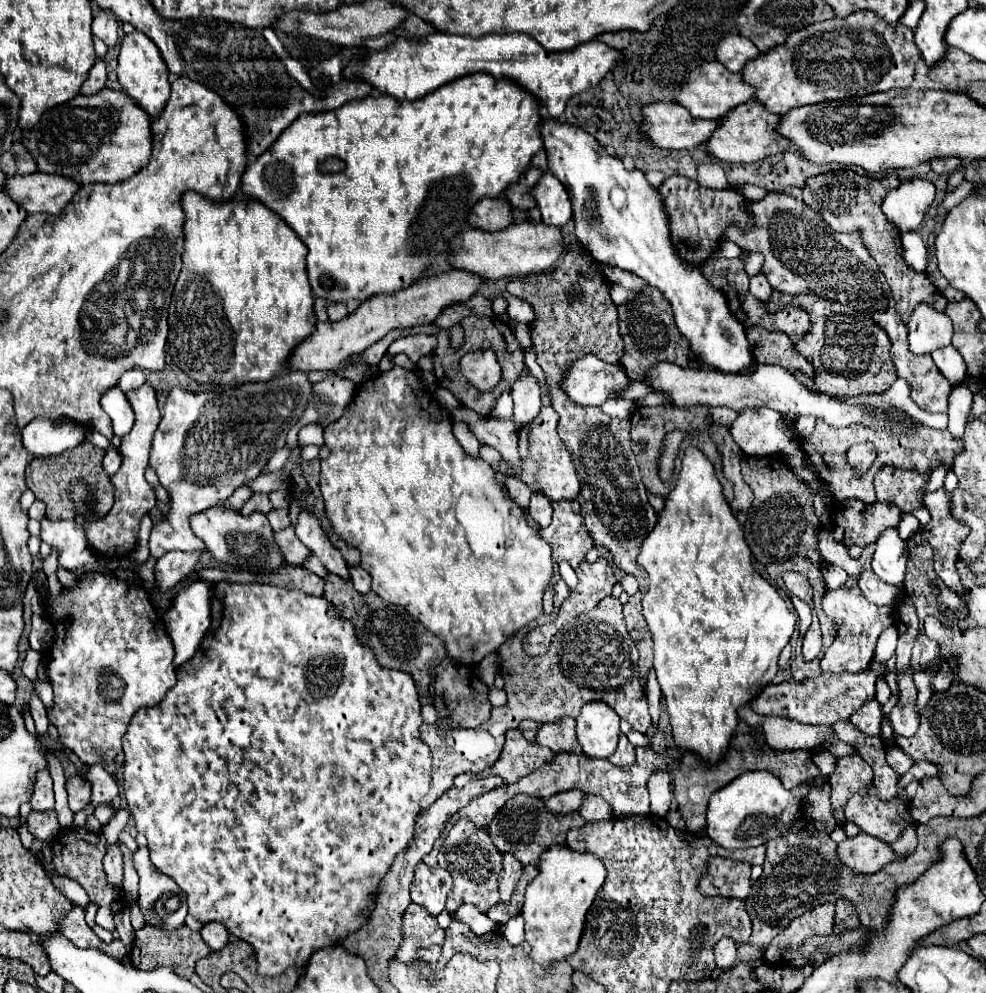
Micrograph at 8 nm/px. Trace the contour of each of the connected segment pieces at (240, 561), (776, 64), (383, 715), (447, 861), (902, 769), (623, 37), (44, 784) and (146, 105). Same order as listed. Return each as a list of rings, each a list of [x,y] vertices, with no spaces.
[[[213,507],[209,511],[193,515],[191,529],[197,537],[201,537],[207,551],[217,561],[237,565],[237,569],[275,571],[285,563],[281,551],[273,543],[273,529],[263,513],[251,513],[249,517],[243,517],[239,511],[233,511],[229,507]]]
[[[855,11],[845,19],[829,19],[803,27],[801,31],[789,35],[781,47],[773,51],[759,53],[755,59],[749,59],[741,71],[743,81],[755,89],[755,99],[765,105],[771,113],[783,115],[793,107],[813,105],[829,99],[855,99],[865,97],[877,91],[889,91],[895,87],[909,87],[915,75],[917,45],[913,43],[913,31],[905,25],[889,25],[871,11]]]
[[[219,581],[213,585],[213,593],[211,593],[211,627],[205,635],[205,639],[201,641],[197,653],[193,655],[193,659],[189,659],[187,663],[183,663],[181,667],[175,669],[177,671],[177,683],[175,687],[169,689],[169,693],[165,695],[165,699],[159,705],[153,707],[141,707],[141,711],[137,711],[137,715],[133,715],[125,735],[123,735],[123,751],[125,751],[125,781],[123,781],[123,795],[127,801],[127,807],[137,823],[137,831],[143,833],[147,837],[147,847],[149,847],[149,859],[153,861],[153,865],[169,875],[187,895],[187,905],[189,905],[189,915],[197,917],[199,923],[207,925],[207,923],[221,923],[225,925],[225,929],[235,935],[237,939],[249,943],[257,955],[257,971],[261,977],[277,977],[281,975],[287,967],[303,967],[309,957],[321,949],[321,947],[329,947],[329,945],[339,945],[345,941],[345,937],[353,931],[359,931],[361,925],[369,923],[371,913],[369,909],[369,901],[375,895],[381,879],[385,877],[385,873],[389,871],[395,855],[399,851],[403,851],[409,841],[413,839],[415,833],[415,819],[421,813],[421,799],[425,797],[425,793],[429,791],[429,783],[431,783],[431,749],[421,741],[419,737],[419,727],[423,723],[421,717],[421,703],[419,703],[419,695],[415,689],[415,681],[413,677],[409,677],[409,673],[405,671],[395,671],[395,669],[383,669],[377,663],[377,657],[373,655],[373,651],[369,651],[369,647],[365,647],[365,643],[361,643],[361,639],[357,639],[357,631],[353,627],[353,623],[349,623],[347,619],[341,619],[337,615],[337,611],[333,609],[333,605],[329,605],[329,601],[325,597],[315,597],[315,595],[305,595],[303,591],[297,589],[285,589],[285,587],[275,587],[275,585],[261,585],[261,583],[231,583],[231,581]]]
[[[459,819],[439,849],[439,865],[453,875],[453,889],[447,897],[447,911],[455,911],[463,903],[475,905],[481,913],[499,903],[497,877],[501,873],[501,853],[491,843],[485,829],[479,829],[469,819]]]
[[[893,747],[887,755],[887,763],[899,773],[899,775],[905,775],[909,771],[909,767],[913,765],[913,761],[909,759],[909,755],[905,755],[905,751],[901,751],[899,747]]]
[[[617,31],[617,33],[605,33],[601,37],[597,37],[599,41],[605,41],[609,47],[621,51],[629,45],[629,31]]]
[[[47,769],[37,771],[35,775],[35,785],[33,785],[33,795],[29,799],[31,807],[35,811],[49,811],[53,809],[53,781],[49,777]]]
[[[133,31],[129,35],[123,37],[121,41],[121,51],[117,57],[119,65],[117,65],[117,79],[123,87],[123,91],[143,109],[149,113],[151,119],[155,119],[161,109],[165,107],[167,99],[169,99],[169,71],[167,65],[157,49],[157,45],[141,31]]]

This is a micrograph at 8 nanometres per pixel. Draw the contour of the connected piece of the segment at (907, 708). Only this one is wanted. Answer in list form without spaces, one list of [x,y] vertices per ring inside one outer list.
[[[899,675],[897,685],[899,685],[899,691],[901,691],[901,701],[889,715],[891,727],[897,735],[911,737],[911,735],[915,735],[915,731],[919,727],[919,717],[915,713],[917,689],[913,685],[913,677],[909,677],[909,675]]]

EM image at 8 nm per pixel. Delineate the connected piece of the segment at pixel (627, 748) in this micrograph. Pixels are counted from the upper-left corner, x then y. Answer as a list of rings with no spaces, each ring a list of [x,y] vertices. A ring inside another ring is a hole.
[[[623,733],[619,735],[619,745],[617,745],[615,753],[609,757],[609,761],[615,765],[623,765],[623,767],[635,763],[635,747],[627,741],[627,737]]]

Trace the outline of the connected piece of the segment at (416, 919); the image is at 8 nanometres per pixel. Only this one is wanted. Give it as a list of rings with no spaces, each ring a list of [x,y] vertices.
[[[415,903],[407,907],[403,915],[403,933],[405,939],[395,955],[401,963],[413,963],[413,959],[435,963],[441,957],[445,931],[423,907]]]

